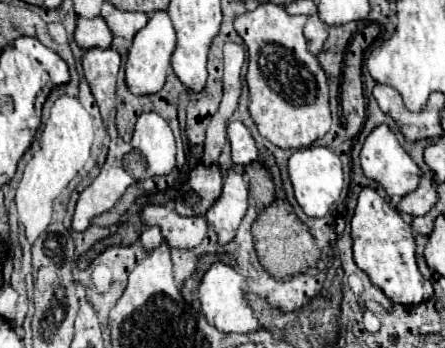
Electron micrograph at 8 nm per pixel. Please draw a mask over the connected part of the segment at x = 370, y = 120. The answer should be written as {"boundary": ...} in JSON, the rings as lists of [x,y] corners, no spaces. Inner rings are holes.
{"boundary":[[[367,93],[367,101],[369,101],[369,109],[367,109],[367,123],[365,123],[363,131],[361,131],[361,137],[365,137],[367,133],[371,133],[371,129],[373,129],[373,127],[377,127],[377,125],[381,125],[381,123],[389,125],[393,133],[399,133],[399,129],[395,127],[395,121],[393,121],[391,117],[383,115],[383,111],[379,111],[379,105],[375,103],[375,99],[373,99],[373,95],[371,95],[371,93]]]}

